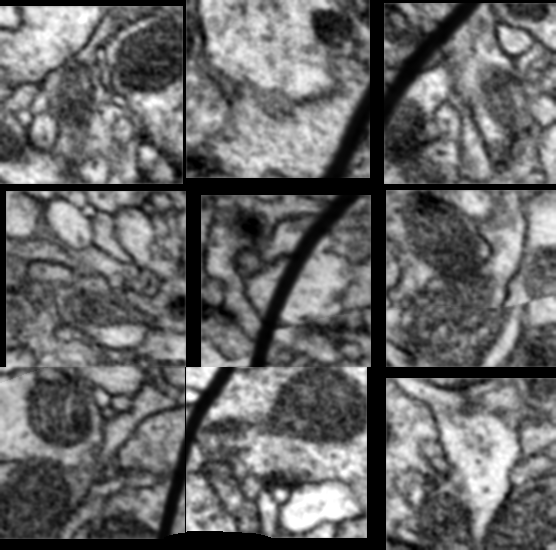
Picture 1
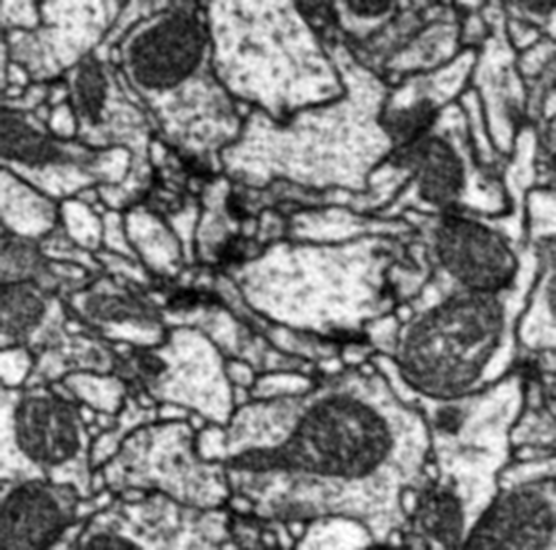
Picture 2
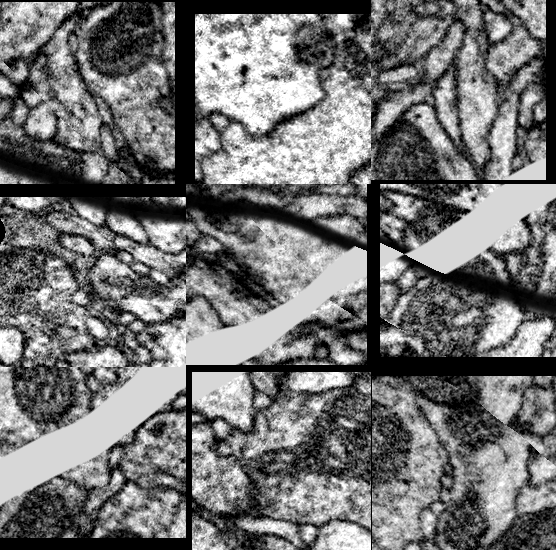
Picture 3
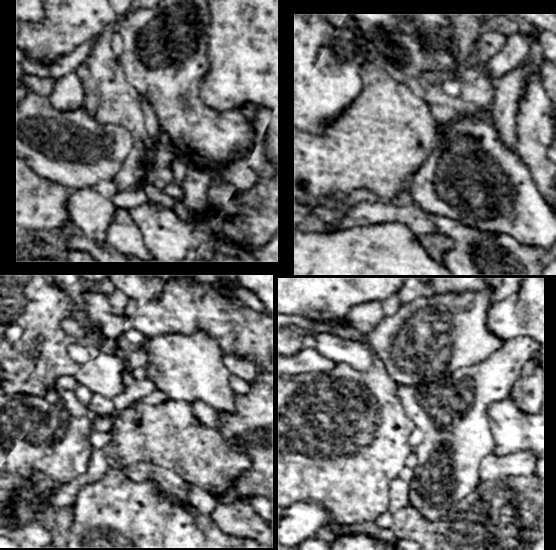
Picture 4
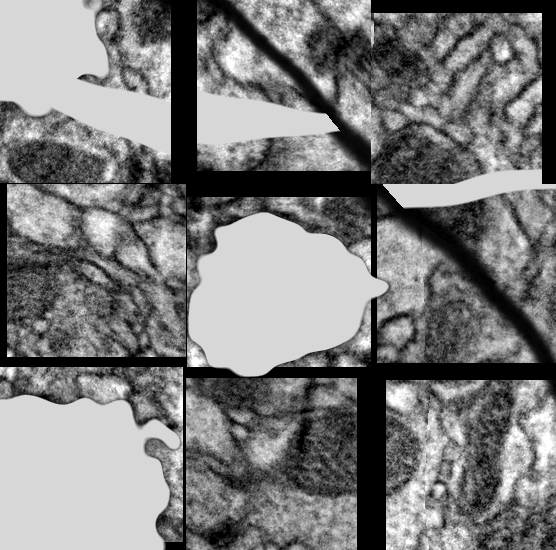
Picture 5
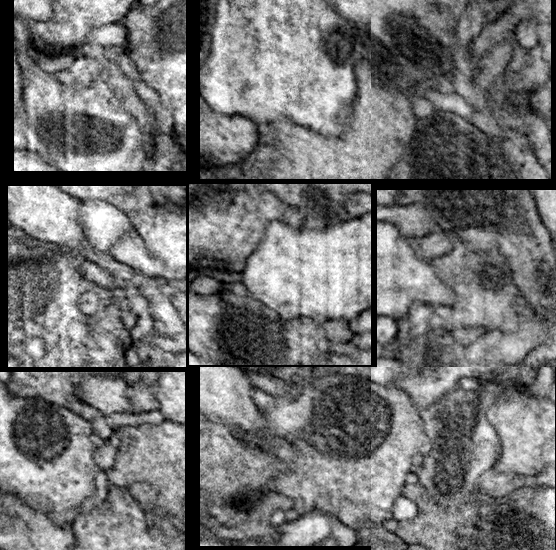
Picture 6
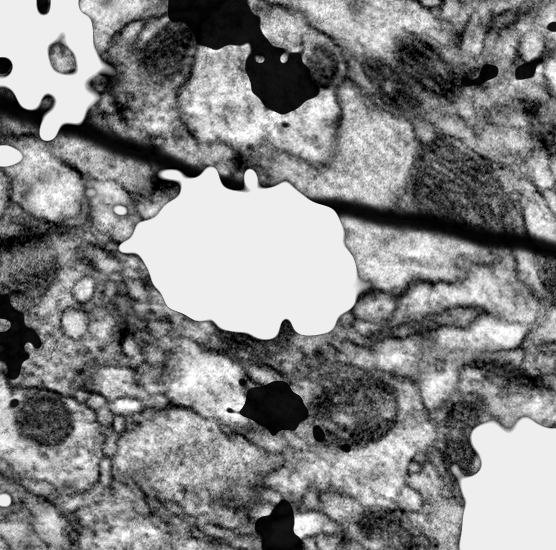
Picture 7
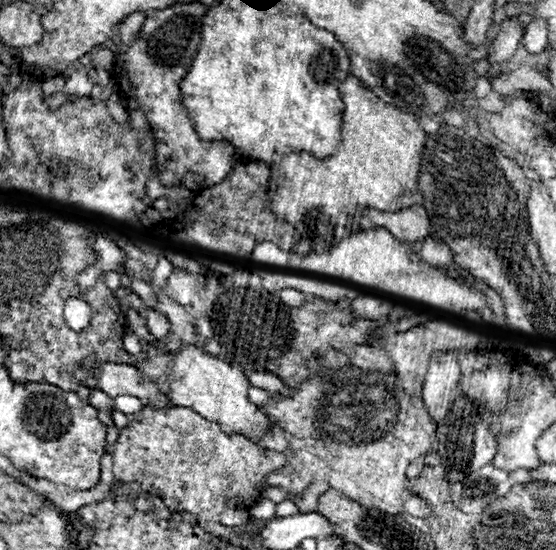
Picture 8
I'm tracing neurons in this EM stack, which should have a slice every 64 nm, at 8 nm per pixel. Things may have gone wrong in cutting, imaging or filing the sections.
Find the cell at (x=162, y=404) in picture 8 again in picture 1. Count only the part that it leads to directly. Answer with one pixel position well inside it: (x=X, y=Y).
(x=120, y=376)

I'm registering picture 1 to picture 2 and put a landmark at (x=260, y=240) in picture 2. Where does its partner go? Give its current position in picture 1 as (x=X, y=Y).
(x=274, y=255)

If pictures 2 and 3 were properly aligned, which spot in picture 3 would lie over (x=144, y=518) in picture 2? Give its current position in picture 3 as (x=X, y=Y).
(x=152, y=507)

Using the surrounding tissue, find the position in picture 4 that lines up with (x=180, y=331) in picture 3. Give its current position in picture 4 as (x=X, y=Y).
(x=171, y=339)

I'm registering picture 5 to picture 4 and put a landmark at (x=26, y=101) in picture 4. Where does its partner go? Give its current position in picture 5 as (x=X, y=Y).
(x=11, y=124)

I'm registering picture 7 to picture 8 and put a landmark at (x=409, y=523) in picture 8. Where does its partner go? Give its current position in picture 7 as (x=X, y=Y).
(x=411, y=519)

